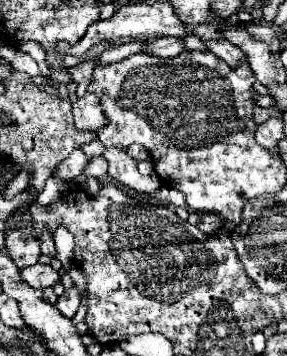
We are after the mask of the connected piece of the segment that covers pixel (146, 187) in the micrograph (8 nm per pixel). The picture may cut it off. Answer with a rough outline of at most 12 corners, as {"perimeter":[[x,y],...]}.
{"perimeter":[[108,147],[108,175],[138,193],[162,187],[160,177],[140,175],[136,159]]}

